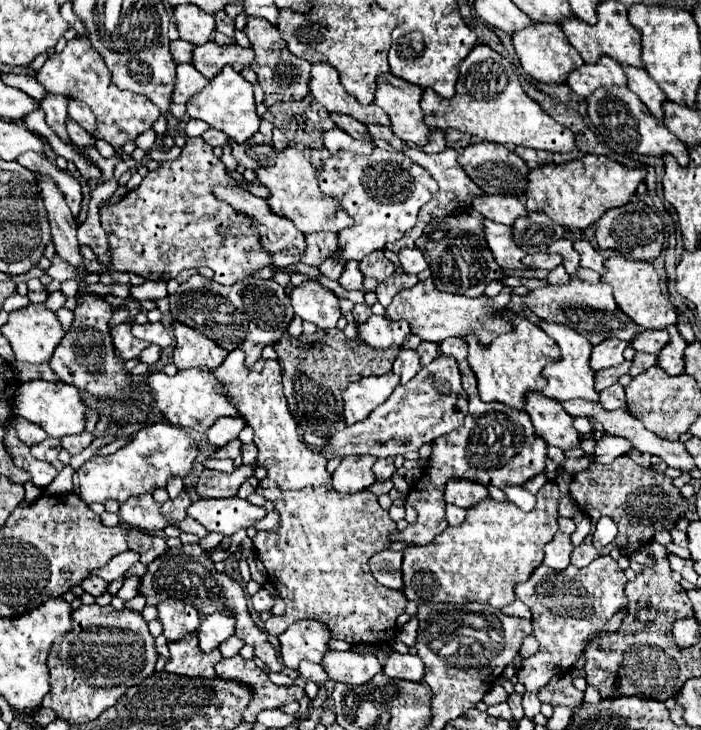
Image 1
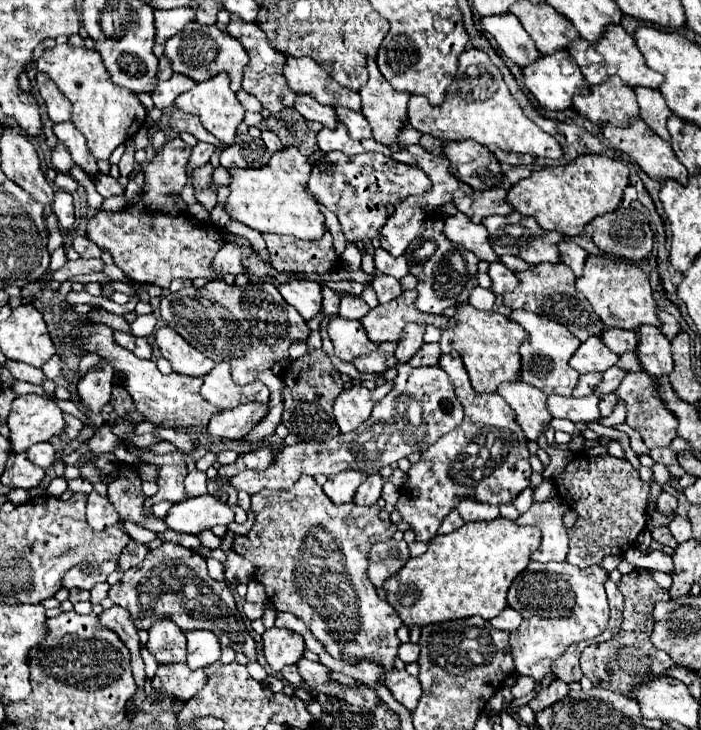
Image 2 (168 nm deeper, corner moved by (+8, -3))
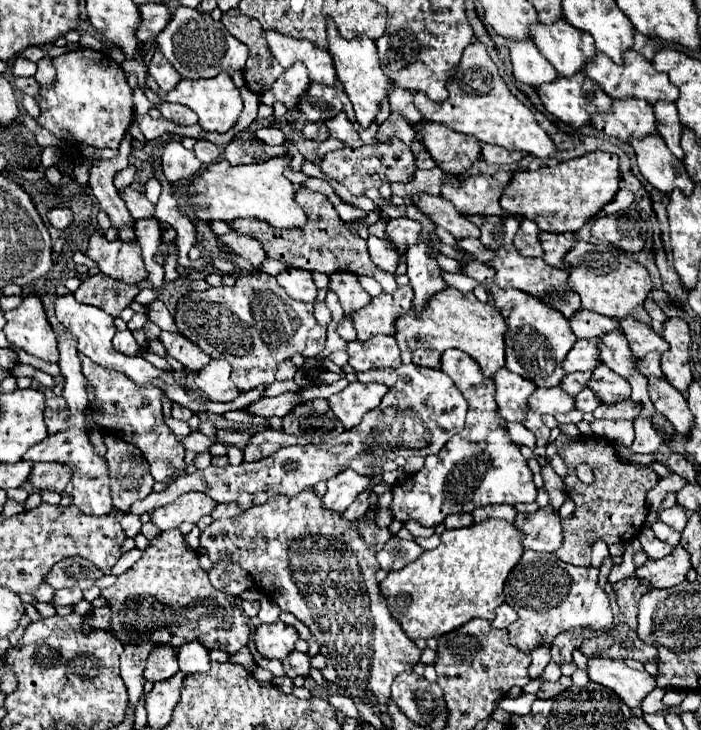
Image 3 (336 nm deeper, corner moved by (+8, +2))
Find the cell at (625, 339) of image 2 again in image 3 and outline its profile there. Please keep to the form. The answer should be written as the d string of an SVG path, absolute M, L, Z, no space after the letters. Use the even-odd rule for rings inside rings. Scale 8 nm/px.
M580 310L578 314L574 314L574 318L570 318L570 326L578 338L588 338L588 340L602 338L612 330L620 330L618 320L594 314L590 310Z

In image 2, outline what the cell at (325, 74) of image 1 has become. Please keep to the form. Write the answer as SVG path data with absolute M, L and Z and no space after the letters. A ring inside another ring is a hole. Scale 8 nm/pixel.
M286 57L284 75L288 85L298 93L304 91L312 95L322 105L342 105L360 111L358 93L336 83L314 59L310 57Z

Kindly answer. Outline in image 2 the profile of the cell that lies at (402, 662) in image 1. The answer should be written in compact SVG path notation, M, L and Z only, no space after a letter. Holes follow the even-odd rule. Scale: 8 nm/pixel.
M394 669L386 673L386 687L390 689L398 703L402 703L408 711L414 711L422 695L422 685L416 677L412 677L408 671Z

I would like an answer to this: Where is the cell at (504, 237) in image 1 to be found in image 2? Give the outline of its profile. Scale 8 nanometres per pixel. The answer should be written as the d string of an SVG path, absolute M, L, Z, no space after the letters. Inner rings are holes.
M456 213L444 221L444 237L452 243L464 245L478 259L484 259L488 263L498 259L498 255L488 243L488 231L482 225L470 223L470 219L466 219L466 215L462 213Z

